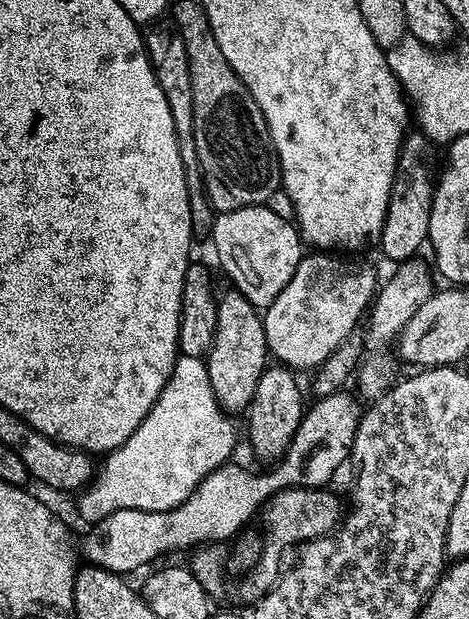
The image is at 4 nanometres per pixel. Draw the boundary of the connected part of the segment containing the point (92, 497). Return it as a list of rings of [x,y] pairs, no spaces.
[[[178,356],[171,377],[165,383],[163,394],[155,401],[154,407],[145,415],[141,427],[129,435],[121,448],[106,454],[104,465],[98,466],[90,485],[78,494],[79,517],[94,527],[104,521],[115,511],[136,509],[157,513],[175,509],[208,477],[219,465],[228,464],[232,460],[231,452],[235,449],[235,425],[214,397],[213,387],[209,383],[207,362],[203,357]]]

